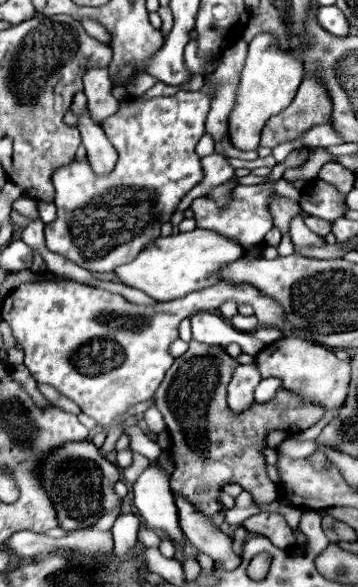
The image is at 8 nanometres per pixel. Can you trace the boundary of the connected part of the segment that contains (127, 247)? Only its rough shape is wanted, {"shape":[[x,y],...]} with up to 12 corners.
{"shape":[[126,97],[54,171],[52,253],[110,273],[200,181],[210,97]]}

